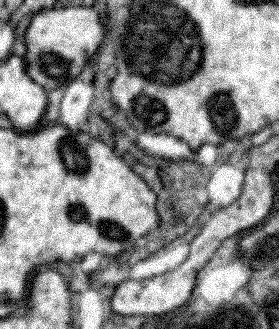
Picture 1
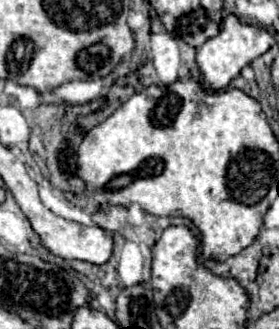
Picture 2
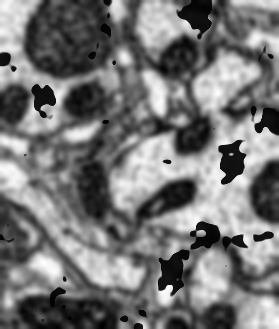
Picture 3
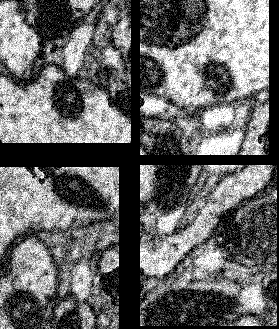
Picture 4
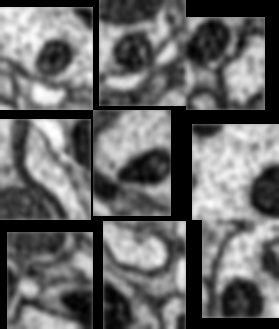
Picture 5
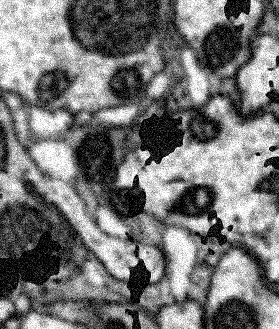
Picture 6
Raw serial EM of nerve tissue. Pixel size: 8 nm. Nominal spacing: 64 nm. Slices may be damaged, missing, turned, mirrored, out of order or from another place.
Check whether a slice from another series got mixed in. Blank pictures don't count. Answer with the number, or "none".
none

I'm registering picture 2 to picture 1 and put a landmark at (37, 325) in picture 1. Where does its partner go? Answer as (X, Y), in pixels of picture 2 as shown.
(182, 284)

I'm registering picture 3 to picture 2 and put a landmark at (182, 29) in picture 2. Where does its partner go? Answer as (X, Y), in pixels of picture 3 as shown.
(167, 65)

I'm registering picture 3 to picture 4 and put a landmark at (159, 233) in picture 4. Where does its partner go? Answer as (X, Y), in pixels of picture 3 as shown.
(107, 242)

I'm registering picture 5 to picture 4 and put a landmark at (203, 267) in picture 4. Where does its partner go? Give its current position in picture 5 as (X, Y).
(78, 266)

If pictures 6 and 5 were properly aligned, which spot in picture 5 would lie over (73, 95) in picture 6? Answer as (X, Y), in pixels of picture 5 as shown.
(77, 68)

